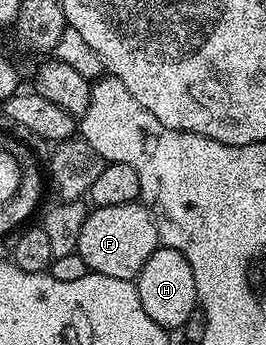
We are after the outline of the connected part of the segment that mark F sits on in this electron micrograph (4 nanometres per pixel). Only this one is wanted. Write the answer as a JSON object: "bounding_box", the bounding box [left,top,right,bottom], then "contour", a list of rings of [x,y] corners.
{"bounding_box":[76,201,160,282],"contour":[[[135,201],[130,204],[95,207],[89,213],[86,224],[82,224],[82,236],[78,236],[76,253],[82,256],[82,260],[86,260],[91,273],[114,276],[118,280],[130,282],[140,275],[142,264],[146,264],[146,260],[150,260],[150,256],[160,245],[160,229],[156,226],[156,218],[151,209],[139,201]]]}

